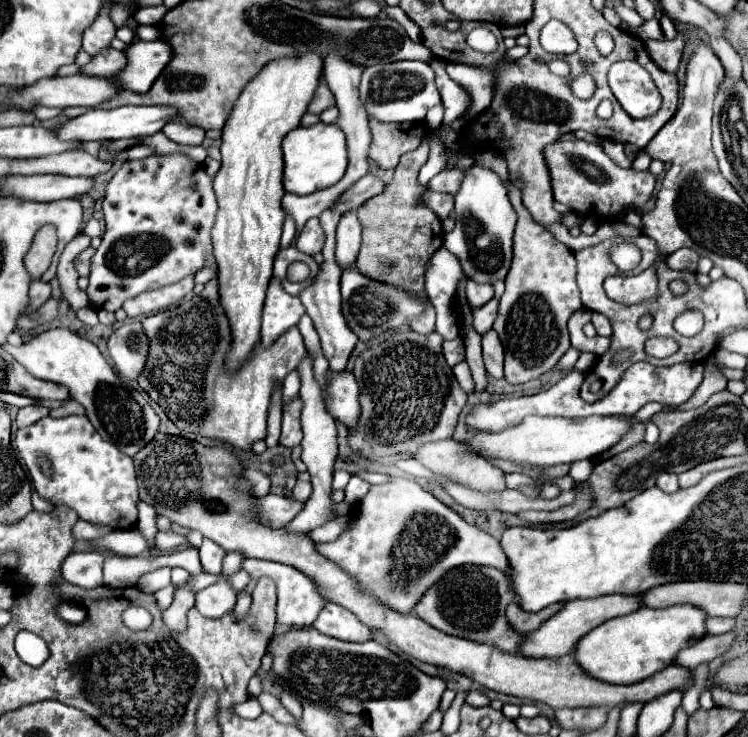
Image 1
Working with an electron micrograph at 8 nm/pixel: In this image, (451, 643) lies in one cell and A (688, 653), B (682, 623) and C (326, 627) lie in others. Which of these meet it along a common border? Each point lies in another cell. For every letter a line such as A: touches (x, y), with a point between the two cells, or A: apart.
A: touches (682, 667)
B: touches (614, 683)
C: touches (352, 612)

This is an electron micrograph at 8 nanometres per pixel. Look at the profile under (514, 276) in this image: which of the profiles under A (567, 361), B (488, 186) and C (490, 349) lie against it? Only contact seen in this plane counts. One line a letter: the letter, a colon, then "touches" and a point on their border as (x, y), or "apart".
A: touches (559, 359)
B: touches (511, 205)
C: touches (502, 350)

